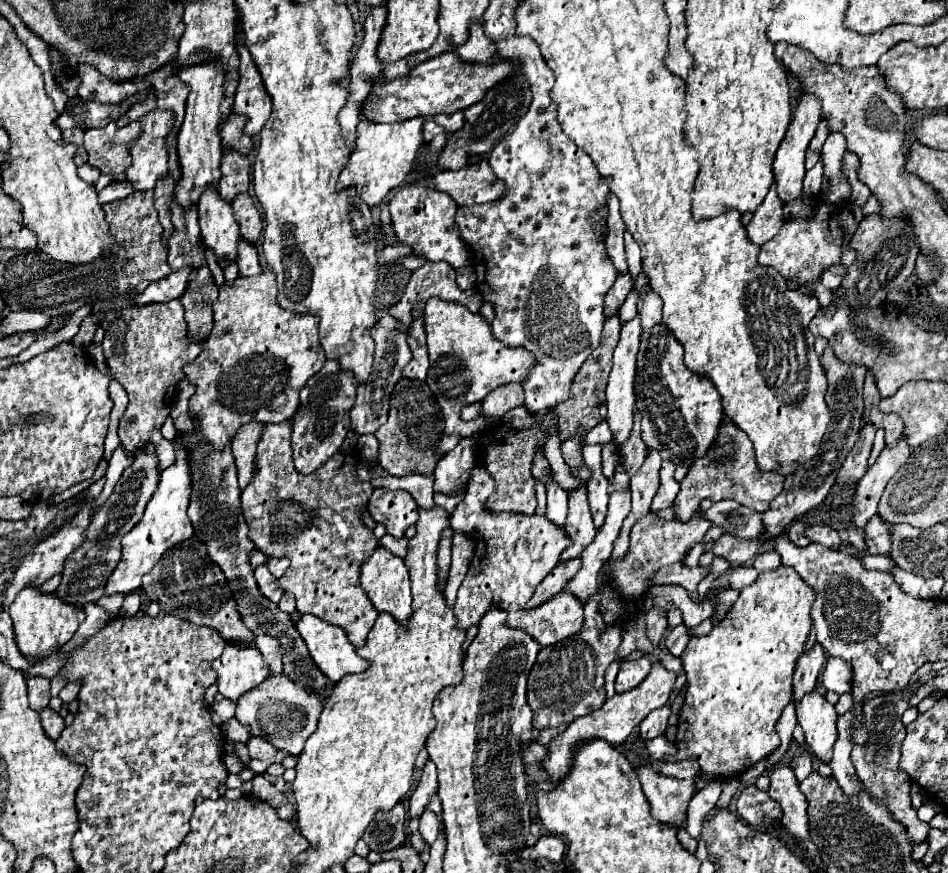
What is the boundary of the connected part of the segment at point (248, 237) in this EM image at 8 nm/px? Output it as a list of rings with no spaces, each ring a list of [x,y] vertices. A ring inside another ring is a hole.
[[[244,193],[244,195],[236,197],[236,201],[232,203],[232,209],[234,209],[234,217],[240,225],[244,241],[256,245],[256,241],[260,237],[260,231],[262,231],[262,217],[260,217],[258,209],[254,207],[250,195]]]

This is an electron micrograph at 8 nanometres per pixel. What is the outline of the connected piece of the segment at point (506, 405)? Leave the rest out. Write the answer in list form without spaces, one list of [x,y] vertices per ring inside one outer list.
[[[504,385],[504,389],[496,389],[482,401],[480,415],[482,417],[502,417],[504,413],[520,407],[524,403],[522,385]]]

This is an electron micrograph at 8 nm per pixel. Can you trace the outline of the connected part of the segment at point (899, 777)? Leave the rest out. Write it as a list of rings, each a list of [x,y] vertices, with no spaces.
[[[914,683],[904,693],[892,693],[888,697],[878,697],[870,703],[864,703],[864,725],[868,729],[868,745],[854,745],[852,749],[852,763],[856,767],[856,773],[864,785],[864,789],[870,793],[872,799],[882,801],[888,807],[888,813],[906,829],[908,841],[912,845],[920,845],[928,841],[928,823],[922,823],[916,817],[916,811],[910,805],[910,793],[908,787],[898,787],[898,783],[910,783],[910,777],[904,771],[898,771],[898,759],[900,759],[900,745],[904,741],[906,729],[900,721],[902,713],[908,707],[910,697],[918,689],[918,683]]]

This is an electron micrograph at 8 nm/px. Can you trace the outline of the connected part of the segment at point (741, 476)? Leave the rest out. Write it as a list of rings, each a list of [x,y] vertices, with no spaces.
[[[724,421],[716,439],[716,445],[708,451],[706,457],[696,459],[690,467],[688,475],[680,483],[680,493],[676,497],[676,509],[674,515],[678,521],[690,521],[690,517],[696,513],[702,499],[710,501],[722,501],[722,499],[734,499],[744,507],[750,507],[758,513],[764,513],[770,505],[770,501],[780,495],[784,485],[784,477],[778,473],[764,473],[756,467],[752,441],[746,433],[740,433],[736,425],[730,421]]]

